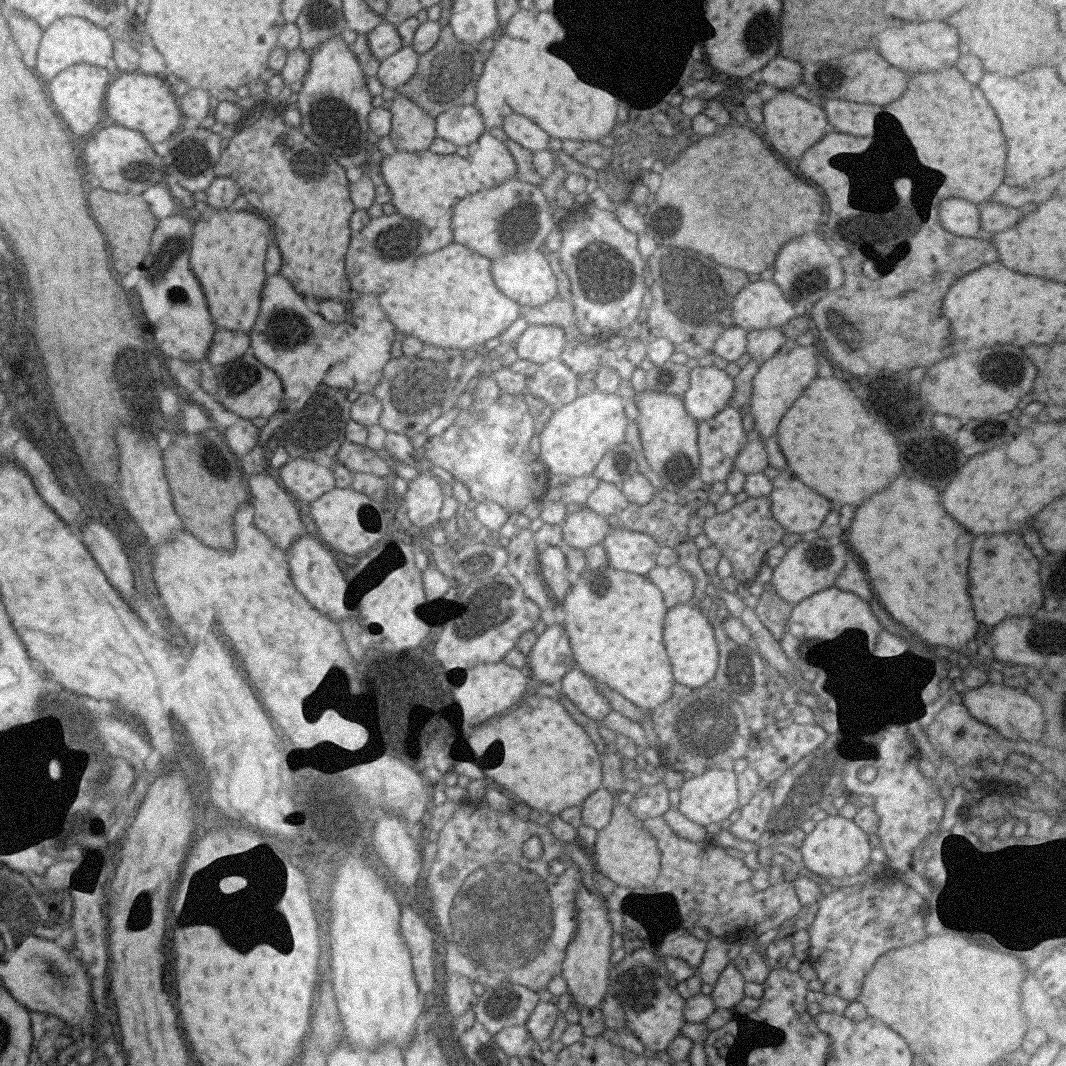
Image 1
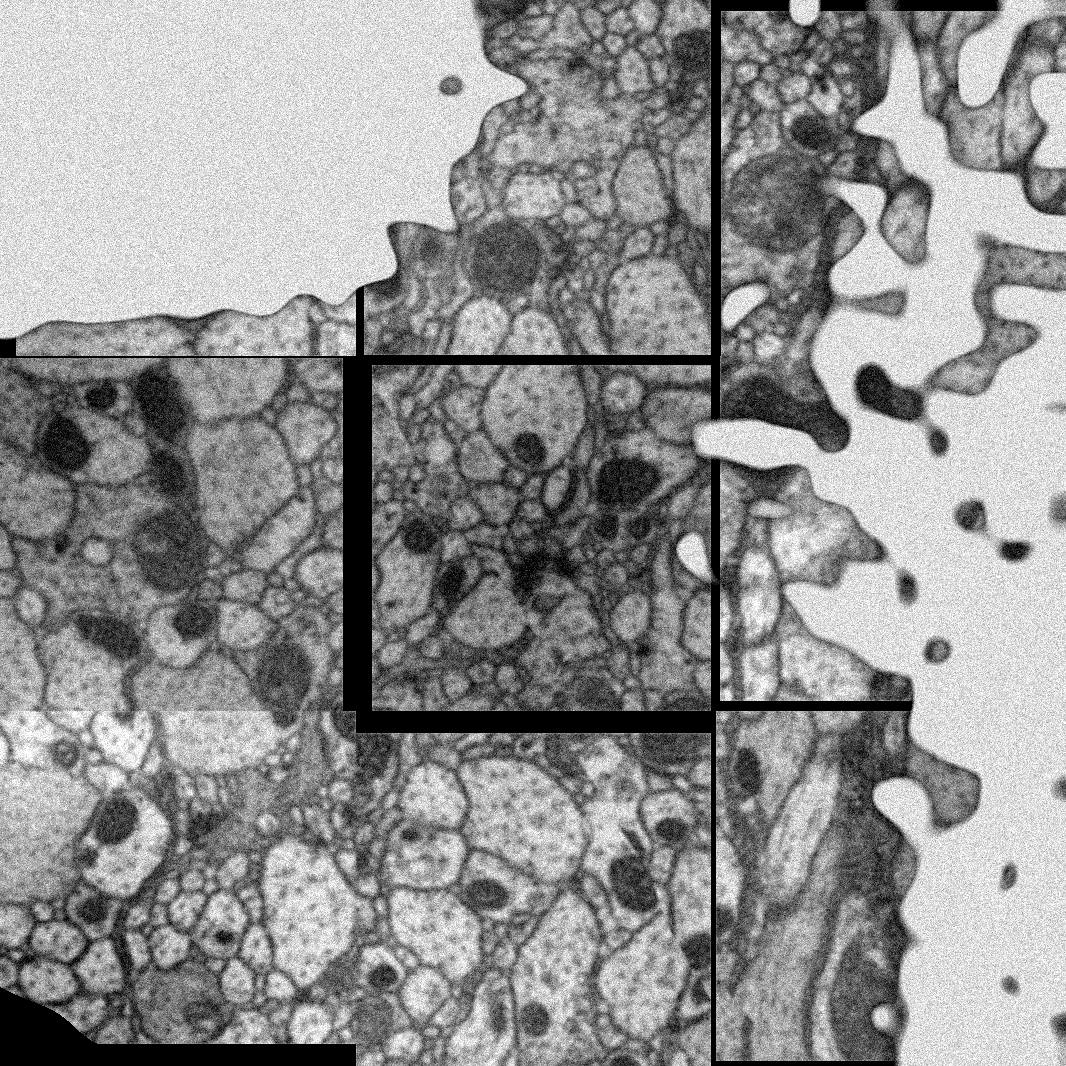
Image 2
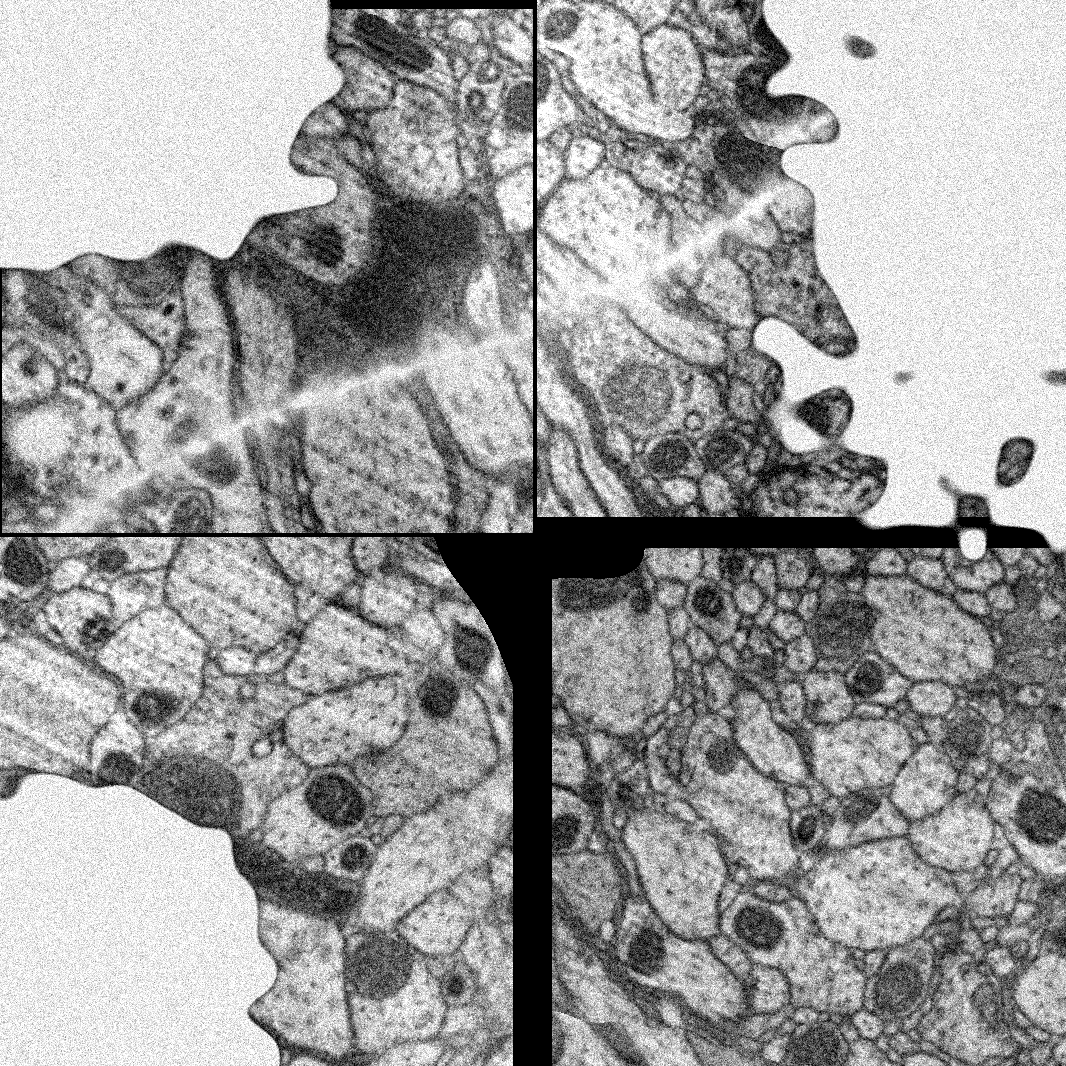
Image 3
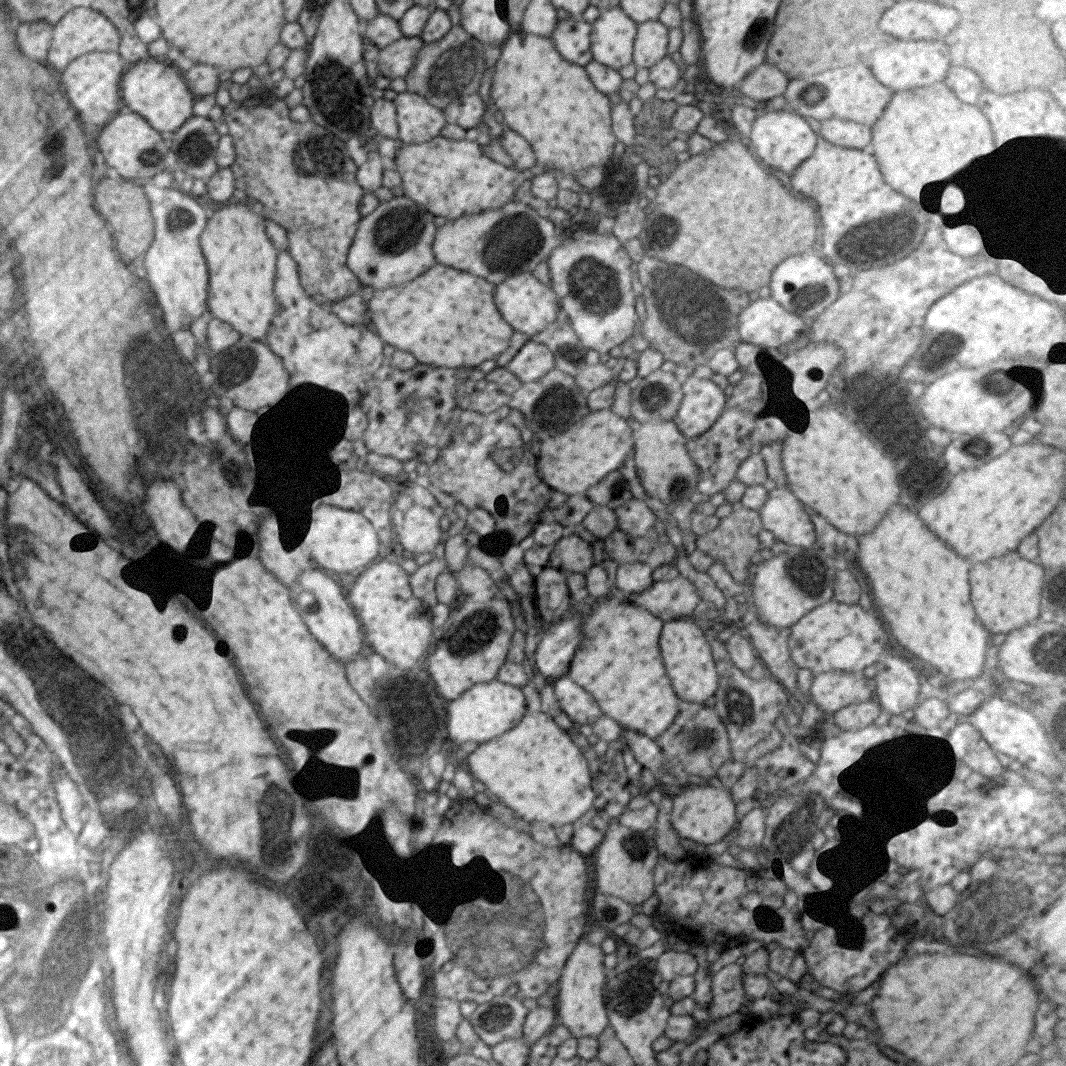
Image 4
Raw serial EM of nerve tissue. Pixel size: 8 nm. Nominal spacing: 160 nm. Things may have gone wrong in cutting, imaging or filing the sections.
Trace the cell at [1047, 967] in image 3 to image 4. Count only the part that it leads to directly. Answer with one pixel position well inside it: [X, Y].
[572, 462]

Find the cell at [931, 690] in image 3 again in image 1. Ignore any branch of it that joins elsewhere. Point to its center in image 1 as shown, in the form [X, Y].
[520, 130]

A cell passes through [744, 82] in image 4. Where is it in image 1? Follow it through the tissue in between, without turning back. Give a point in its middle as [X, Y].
[782, 73]

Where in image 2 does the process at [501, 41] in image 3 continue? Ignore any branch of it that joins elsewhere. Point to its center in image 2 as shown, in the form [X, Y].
[556, 484]

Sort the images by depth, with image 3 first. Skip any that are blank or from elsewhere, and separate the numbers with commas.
3, 2, 1, 4

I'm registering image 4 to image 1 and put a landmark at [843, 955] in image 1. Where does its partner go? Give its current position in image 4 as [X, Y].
[835, 970]

